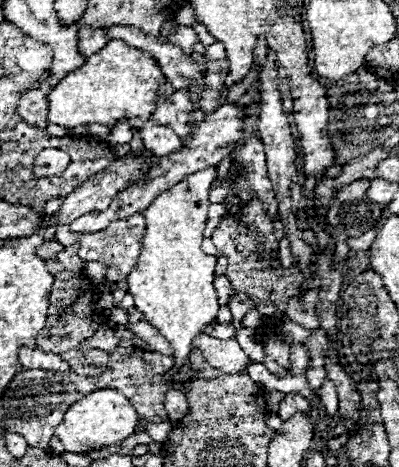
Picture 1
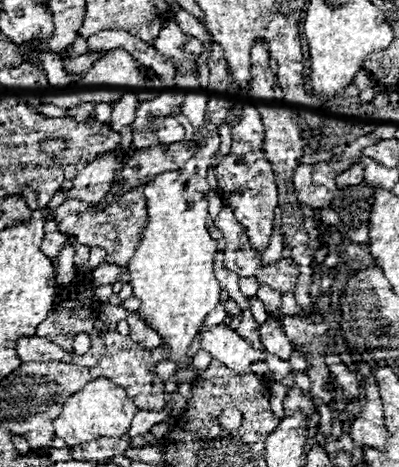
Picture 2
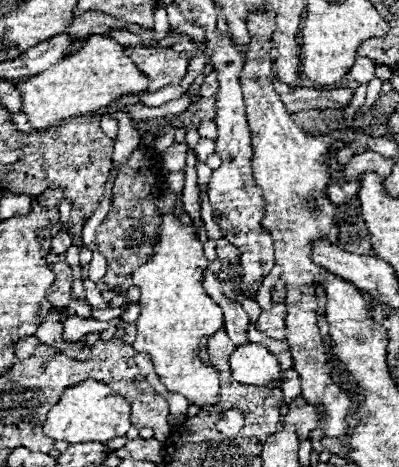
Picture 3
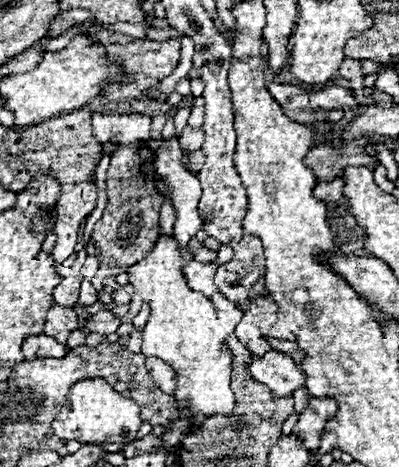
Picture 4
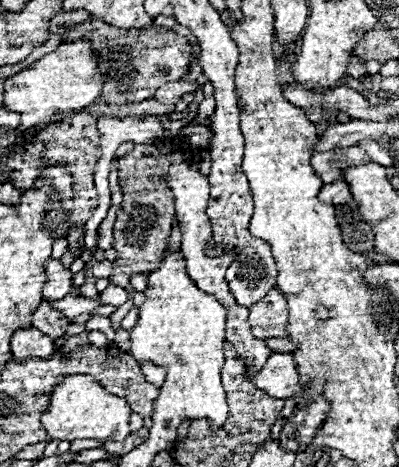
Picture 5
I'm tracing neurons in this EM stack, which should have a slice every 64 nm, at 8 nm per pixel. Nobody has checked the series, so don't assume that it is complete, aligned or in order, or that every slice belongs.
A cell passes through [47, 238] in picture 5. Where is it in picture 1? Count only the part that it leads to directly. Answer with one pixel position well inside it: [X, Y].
[13, 287]

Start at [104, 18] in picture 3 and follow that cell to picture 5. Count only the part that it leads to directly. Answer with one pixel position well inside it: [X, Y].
[60, 24]

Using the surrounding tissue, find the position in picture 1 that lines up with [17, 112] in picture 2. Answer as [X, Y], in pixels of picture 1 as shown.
[16, 131]

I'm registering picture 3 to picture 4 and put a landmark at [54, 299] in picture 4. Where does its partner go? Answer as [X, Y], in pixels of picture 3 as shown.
[44, 298]

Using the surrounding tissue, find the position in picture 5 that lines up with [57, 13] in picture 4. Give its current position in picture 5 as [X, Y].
[67, 14]

